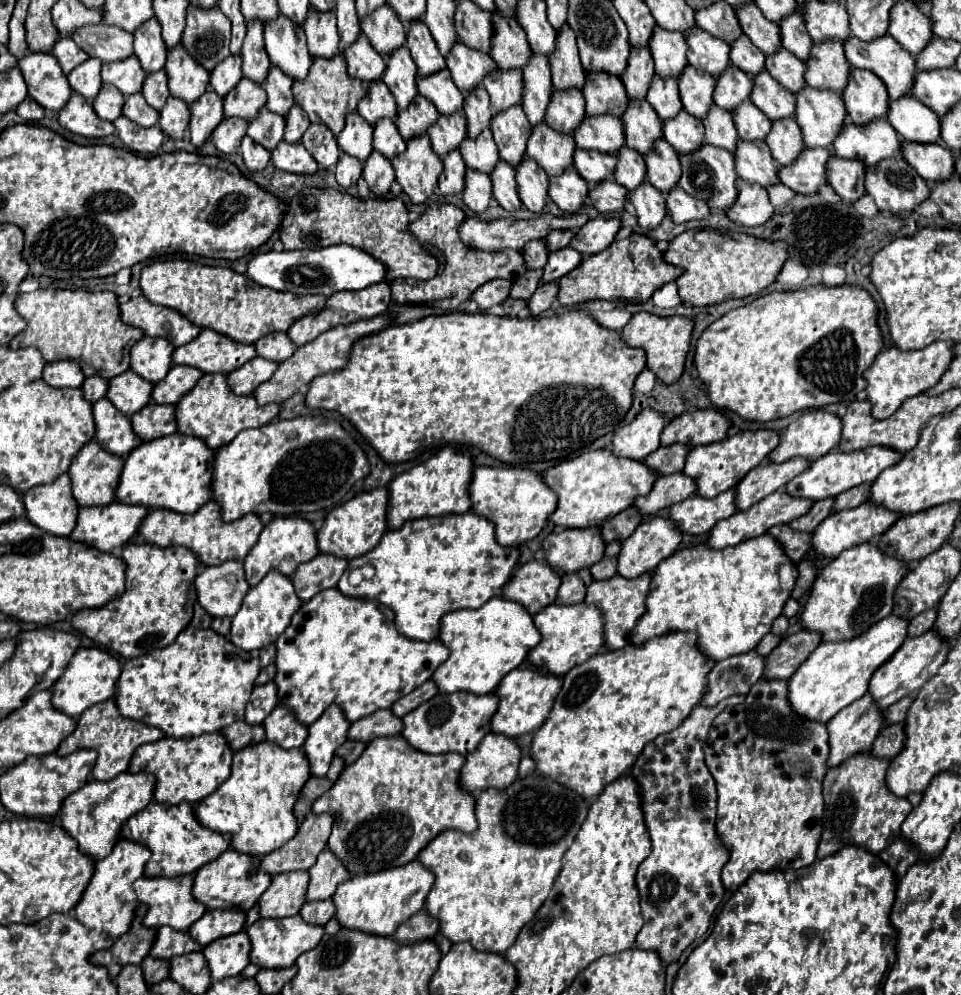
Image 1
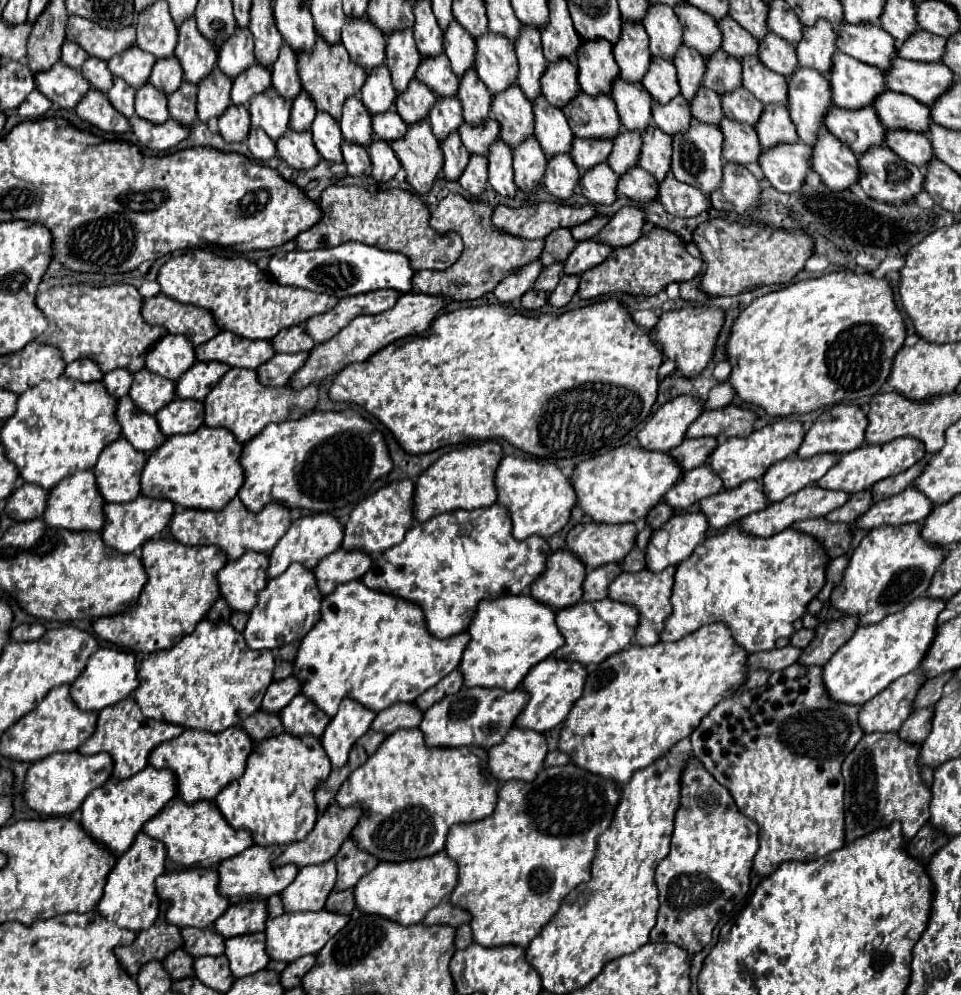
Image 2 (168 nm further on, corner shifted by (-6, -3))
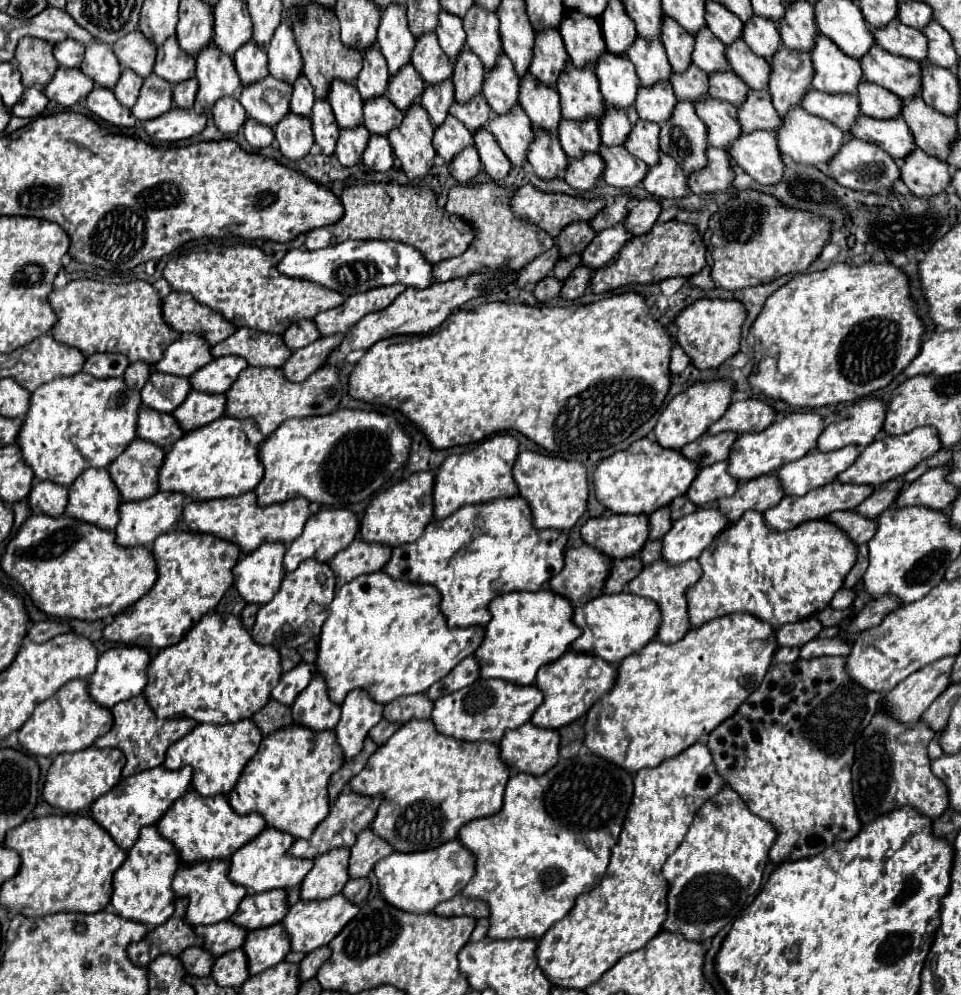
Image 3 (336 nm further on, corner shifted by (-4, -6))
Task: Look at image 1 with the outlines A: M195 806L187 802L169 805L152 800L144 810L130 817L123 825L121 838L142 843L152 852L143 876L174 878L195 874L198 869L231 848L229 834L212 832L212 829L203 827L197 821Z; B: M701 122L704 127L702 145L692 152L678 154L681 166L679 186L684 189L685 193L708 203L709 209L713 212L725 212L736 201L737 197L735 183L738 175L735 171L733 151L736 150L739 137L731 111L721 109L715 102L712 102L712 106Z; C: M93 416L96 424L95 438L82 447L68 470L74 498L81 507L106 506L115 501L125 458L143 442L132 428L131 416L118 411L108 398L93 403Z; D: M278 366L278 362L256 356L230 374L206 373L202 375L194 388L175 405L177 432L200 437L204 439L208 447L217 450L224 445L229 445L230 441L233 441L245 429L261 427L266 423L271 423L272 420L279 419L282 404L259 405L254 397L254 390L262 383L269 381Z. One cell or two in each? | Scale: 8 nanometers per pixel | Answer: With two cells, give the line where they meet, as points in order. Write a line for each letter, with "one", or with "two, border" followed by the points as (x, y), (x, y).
A: one
B: two, border (704, 142), (715, 144), (732, 152)
C: two, border (95, 437), (102, 447), (124, 458)
D: two, border (229, 374), (228, 385), (234, 393), (253, 394)

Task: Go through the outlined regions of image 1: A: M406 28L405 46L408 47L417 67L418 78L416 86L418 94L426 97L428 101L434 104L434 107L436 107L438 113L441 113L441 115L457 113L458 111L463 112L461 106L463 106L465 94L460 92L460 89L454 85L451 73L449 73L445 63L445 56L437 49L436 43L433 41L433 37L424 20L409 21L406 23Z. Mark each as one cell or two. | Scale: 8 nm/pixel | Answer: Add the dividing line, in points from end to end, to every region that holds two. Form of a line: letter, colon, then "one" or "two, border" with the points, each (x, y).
A: two, border (446, 67), (444, 66), (430, 74), (418, 77)

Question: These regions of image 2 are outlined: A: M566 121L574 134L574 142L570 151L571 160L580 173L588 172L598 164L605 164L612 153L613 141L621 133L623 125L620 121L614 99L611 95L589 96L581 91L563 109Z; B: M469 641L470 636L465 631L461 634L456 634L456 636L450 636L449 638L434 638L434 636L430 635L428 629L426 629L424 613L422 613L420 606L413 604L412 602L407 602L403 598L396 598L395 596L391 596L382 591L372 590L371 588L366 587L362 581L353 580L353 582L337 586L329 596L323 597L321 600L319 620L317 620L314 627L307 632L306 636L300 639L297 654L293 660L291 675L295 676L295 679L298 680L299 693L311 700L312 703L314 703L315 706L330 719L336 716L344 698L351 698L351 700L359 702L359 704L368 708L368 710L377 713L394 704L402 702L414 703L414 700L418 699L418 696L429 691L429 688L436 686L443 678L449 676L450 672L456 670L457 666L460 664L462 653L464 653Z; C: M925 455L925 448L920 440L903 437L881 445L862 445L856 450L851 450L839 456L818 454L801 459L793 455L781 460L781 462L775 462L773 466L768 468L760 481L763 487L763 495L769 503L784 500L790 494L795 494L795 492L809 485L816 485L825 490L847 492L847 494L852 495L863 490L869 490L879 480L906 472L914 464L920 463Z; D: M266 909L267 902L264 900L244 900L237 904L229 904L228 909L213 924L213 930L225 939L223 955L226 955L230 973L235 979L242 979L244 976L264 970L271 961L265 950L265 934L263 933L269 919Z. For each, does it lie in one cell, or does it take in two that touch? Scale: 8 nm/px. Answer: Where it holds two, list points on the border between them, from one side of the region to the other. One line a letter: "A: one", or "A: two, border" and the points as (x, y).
A: two, border (574, 137), (610, 139), (612, 141)
B: one
C: two, border (838, 456), (827, 470), (815, 484)
D: two, border (262, 933), (246, 933), (225, 939)

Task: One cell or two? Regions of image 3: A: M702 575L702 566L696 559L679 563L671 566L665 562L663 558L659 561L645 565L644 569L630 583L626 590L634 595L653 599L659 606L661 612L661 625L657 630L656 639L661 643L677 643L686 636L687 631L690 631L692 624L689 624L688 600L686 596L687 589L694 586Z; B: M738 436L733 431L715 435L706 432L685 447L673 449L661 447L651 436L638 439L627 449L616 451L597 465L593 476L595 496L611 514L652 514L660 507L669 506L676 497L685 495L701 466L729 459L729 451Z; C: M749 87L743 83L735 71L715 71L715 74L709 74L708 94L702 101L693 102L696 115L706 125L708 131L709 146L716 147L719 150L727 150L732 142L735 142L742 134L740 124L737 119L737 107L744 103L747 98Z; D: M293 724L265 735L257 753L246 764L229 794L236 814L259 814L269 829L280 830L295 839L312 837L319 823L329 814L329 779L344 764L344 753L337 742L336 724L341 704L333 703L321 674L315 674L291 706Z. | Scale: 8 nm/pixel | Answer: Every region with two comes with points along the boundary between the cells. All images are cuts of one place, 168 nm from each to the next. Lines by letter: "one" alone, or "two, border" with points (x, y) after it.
A: one
B: two, border (681, 448), (680, 451), (686, 457), (696, 460), (701, 465)
C: two, border (708, 94), (715, 98), (721, 98), (736, 107)
D: two, border (293, 724), (307, 726), (313, 730), (334, 730)

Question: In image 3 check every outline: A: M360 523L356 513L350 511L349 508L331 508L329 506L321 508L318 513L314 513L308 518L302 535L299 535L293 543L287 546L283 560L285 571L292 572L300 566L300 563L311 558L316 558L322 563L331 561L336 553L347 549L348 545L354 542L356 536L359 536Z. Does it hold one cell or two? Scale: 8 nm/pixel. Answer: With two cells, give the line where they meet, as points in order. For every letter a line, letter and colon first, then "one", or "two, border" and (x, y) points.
A: one

